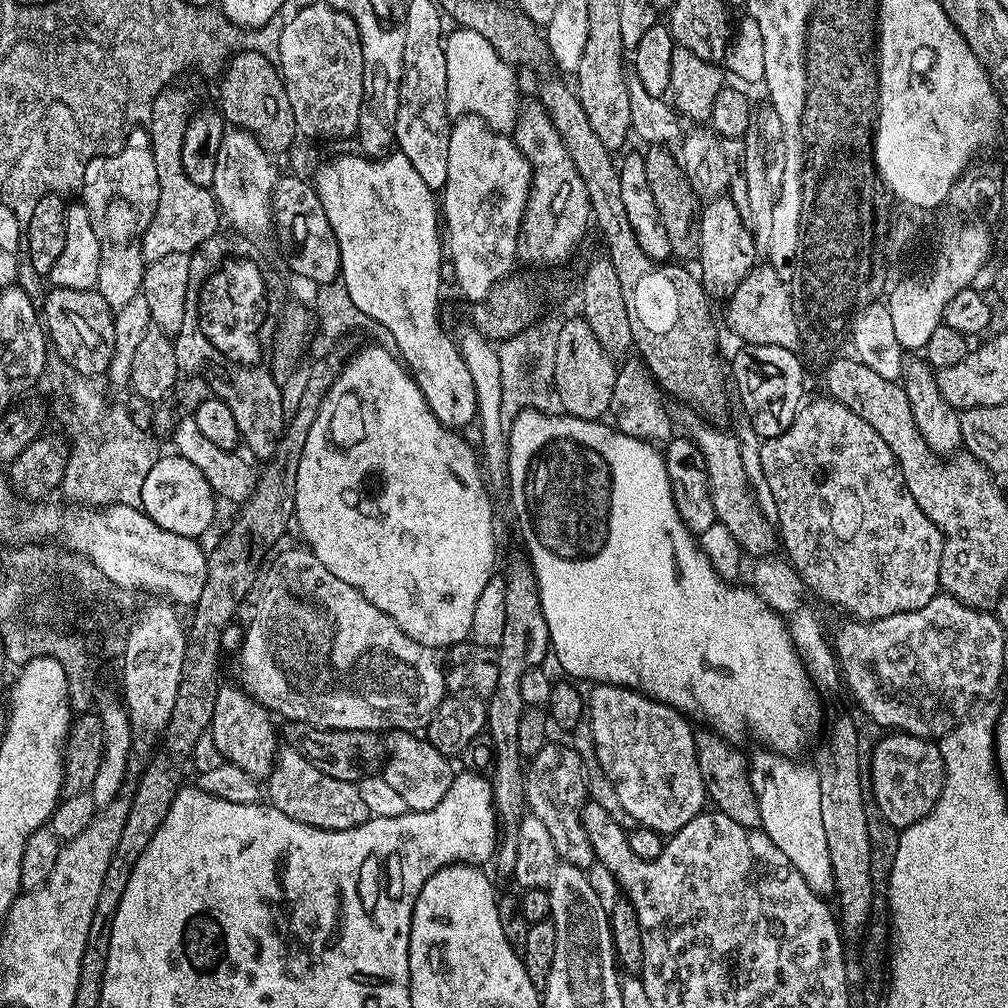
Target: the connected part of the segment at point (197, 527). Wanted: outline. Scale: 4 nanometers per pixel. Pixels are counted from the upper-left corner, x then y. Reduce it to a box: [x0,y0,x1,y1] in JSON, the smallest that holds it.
[141,454,216,538]

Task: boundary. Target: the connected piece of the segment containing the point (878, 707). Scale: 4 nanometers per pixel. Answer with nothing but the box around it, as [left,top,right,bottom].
[830,594,1006,738]

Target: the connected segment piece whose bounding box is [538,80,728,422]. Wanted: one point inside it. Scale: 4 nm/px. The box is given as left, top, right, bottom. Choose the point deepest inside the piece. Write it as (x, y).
(671, 325)

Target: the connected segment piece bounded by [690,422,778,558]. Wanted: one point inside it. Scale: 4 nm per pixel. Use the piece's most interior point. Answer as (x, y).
(736, 508)

